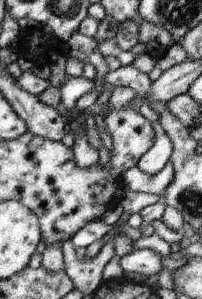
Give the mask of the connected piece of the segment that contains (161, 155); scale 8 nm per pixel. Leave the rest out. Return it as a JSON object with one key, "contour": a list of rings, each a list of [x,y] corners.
{"contour":[[[159,121],[153,122],[151,125],[155,132],[154,144],[152,148],[146,151],[144,156],[140,157],[137,164],[137,167],[142,172],[148,174],[148,176],[158,174],[168,164],[168,161],[171,160],[173,151],[172,141]]]}

